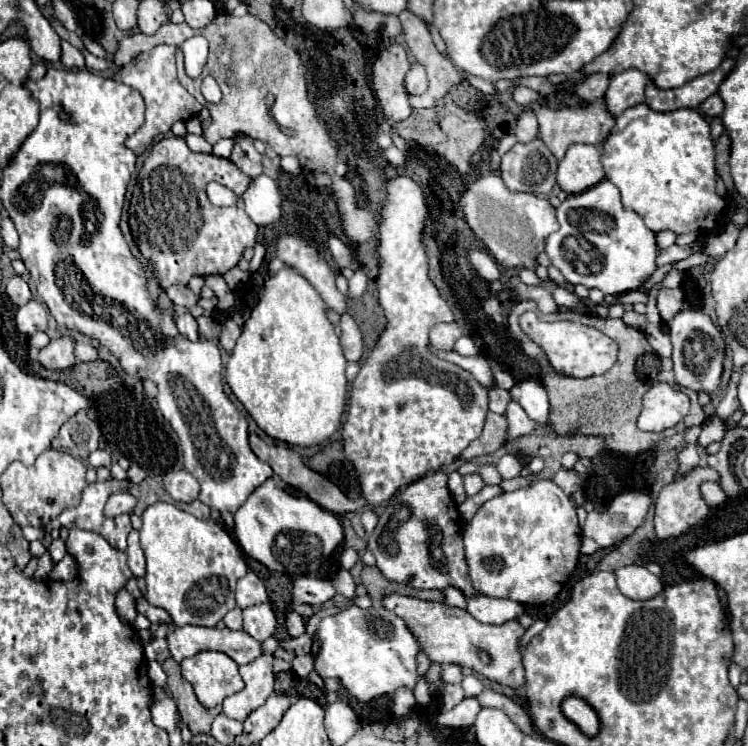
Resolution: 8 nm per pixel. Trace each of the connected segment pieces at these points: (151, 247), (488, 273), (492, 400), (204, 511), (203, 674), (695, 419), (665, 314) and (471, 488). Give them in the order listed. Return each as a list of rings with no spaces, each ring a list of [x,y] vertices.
[[[177,135],[153,143],[149,157],[141,167],[139,193],[129,201],[129,229],[139,253],[151,261],[155,279],[163,289],[175,283],[187,285],[193,275],[223,275],[237,265],[247,247],[255,245],[257,225],[245,213],[241,201],[231,207],[215,207],[209,203],[205,187],[211,181],[243,195],[251,177],[241,173],[229,159],[191,151],[185,139]]]
[[[485,249],[469,251],[469,265],[485,281],[497,281],[501,277],[501,269],[499,269],[497,261]]]
[[[491,387],[489,391],[489,409],[493,413],[503,413],[507,409],[507,403],[511,401],[511,395],[499,387]]]
[[[193,501],[193,503],[185,503],[185,507],[183,507],[185,511],[189,511],[189,513],[193,513],[195,517],[199,517],[199,519],[209,519],[209,507],[207,505],[203,505],[201,501]]]
[[[197,653],[181,661],[181,671],[205,707],[215,707],[227,695],[233,695],[245,687],[237,671],[237,663],[225,653]]]
[[[689,391],[689,397],[691,397],[691,413],[687,415],[687,425],[679,427],[679,431],[681,431],[681,429],[689,429],[689,427],[693,427],[693,425],[701,425],[701,423],[705,421],[705,411],[703,411],[701,405],[697,403],[697,395],[695,395],[693,391]]]
[[[661,289],[657,295],[657,309],[661,313],[663,321],[671,321],[677,313],[685,309],[683,291],[681,289]]]
[[[471,473],[471,475],[465,477],[465,491],[467,491],[467,495],[479,493],[483,485],[485,485],[485,483],[483,483],[483,477],[481,477],[479,473]]]

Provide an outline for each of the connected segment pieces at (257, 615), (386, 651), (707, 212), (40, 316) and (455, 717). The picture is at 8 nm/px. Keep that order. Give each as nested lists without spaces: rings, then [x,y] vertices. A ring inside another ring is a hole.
[[[269,603],[253,605],[243,611],[243,629],[255,641],[265,641],[265,639],[273,637],[275,627],[277,627],[277,619],[275,619],[275,613]]]
[[[351,605],[337,615],[323,617],[323,621],[319,623],[317,639],[321,641],[321,649],[319,649],[319,655],[315,661],[315,671],[321,677],[339,679],[343,683],[343,687],[355,699],[359,699],[363,703],[373,701],[373,699],[383,697],[383,695],[393,697],[397,693],[397,689],[401,689],[401,687],[407,687],[413,691],[417,681],[419,681],[417,655],[423,653],[423,649],[417,641],[417,635],[405,625],[405,619],[397,617],[393,611],[385,609],[383,605],[373,605],[371,609],[359,609],[357,605]]]
[[[645,103],[627,109],[617,117],[615,127],[611,129],[603,145],[603,169],[605,177],[617,185],[621,191],[621,201],[627,209],[643,217],[645,225],[651,231],[669,229],[675,235],[713,231],[719,233],[725,227],[725,209],[727,201],[717,193],[715,183],[715,149],[711,139],[711,129],[707,119],[695,109],[677,109],[669,113],[651,111]]]
[[[31,299],[27,305],[19,307],[19,311],[15,315],[15,323],[17,323],[17,329],[25,335],[33,335],[37,331],[47,331],[49,311],[43,303]]]
[[[465,697],[457,707],[447,711],[447,715],[439,713],[433,717],[433,723],[439,727],[471,727],[481,705],[475,697]]]

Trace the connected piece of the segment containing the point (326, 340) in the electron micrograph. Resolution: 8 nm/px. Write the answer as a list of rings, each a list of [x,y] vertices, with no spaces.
[[[283,267],[271,275],[257,295],[251,317],[243,323],[243,333],[225,367],[225,379],[243,403],[255,423],[273,439],[289,445],[311,447],[327,441],[341,425],[347,403],[347,359],[343,355],[339,337],[327,317],[327,305],[321,295],[295,269]]]

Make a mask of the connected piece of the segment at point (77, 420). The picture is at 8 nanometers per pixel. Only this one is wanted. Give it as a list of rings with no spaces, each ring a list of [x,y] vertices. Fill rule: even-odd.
[[[85,413],[73,415],[59,431],[59,435],[51,441],[53,449],[61,449],[73,457],[87,459],[91,451],[97,449],[101,431],[99,425]]]

